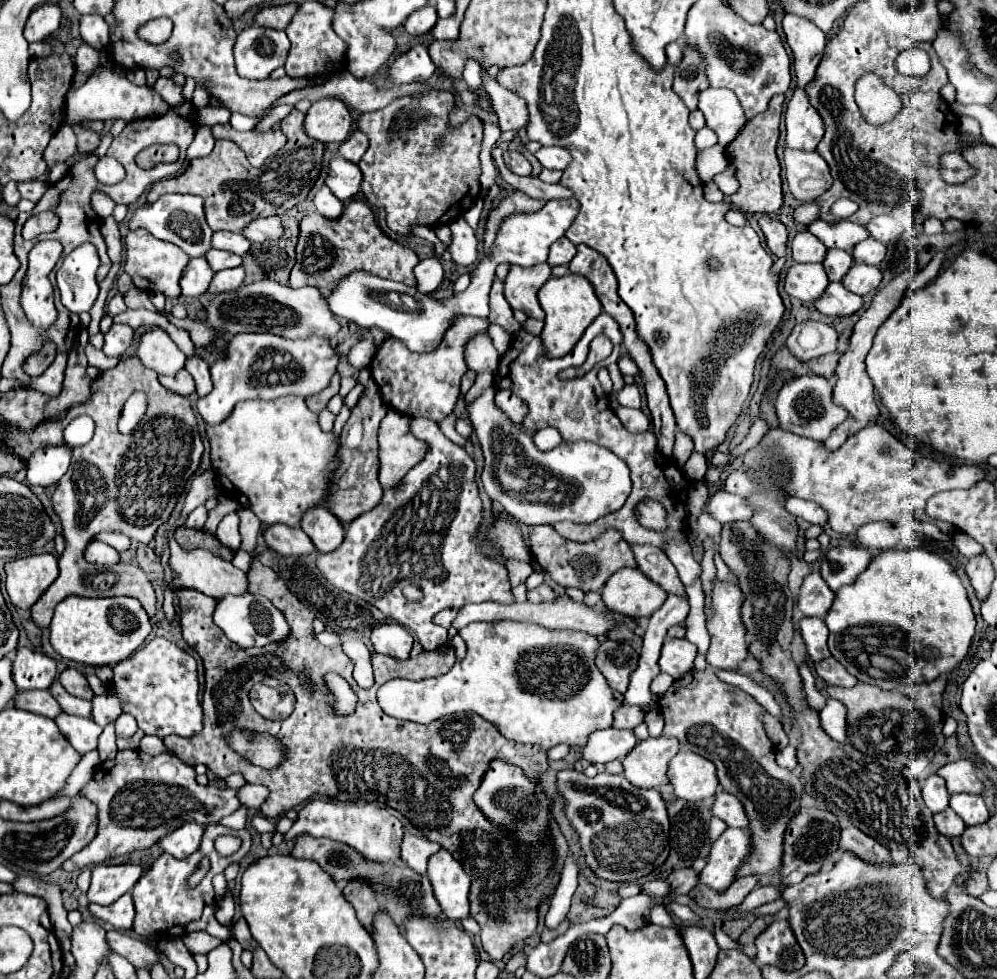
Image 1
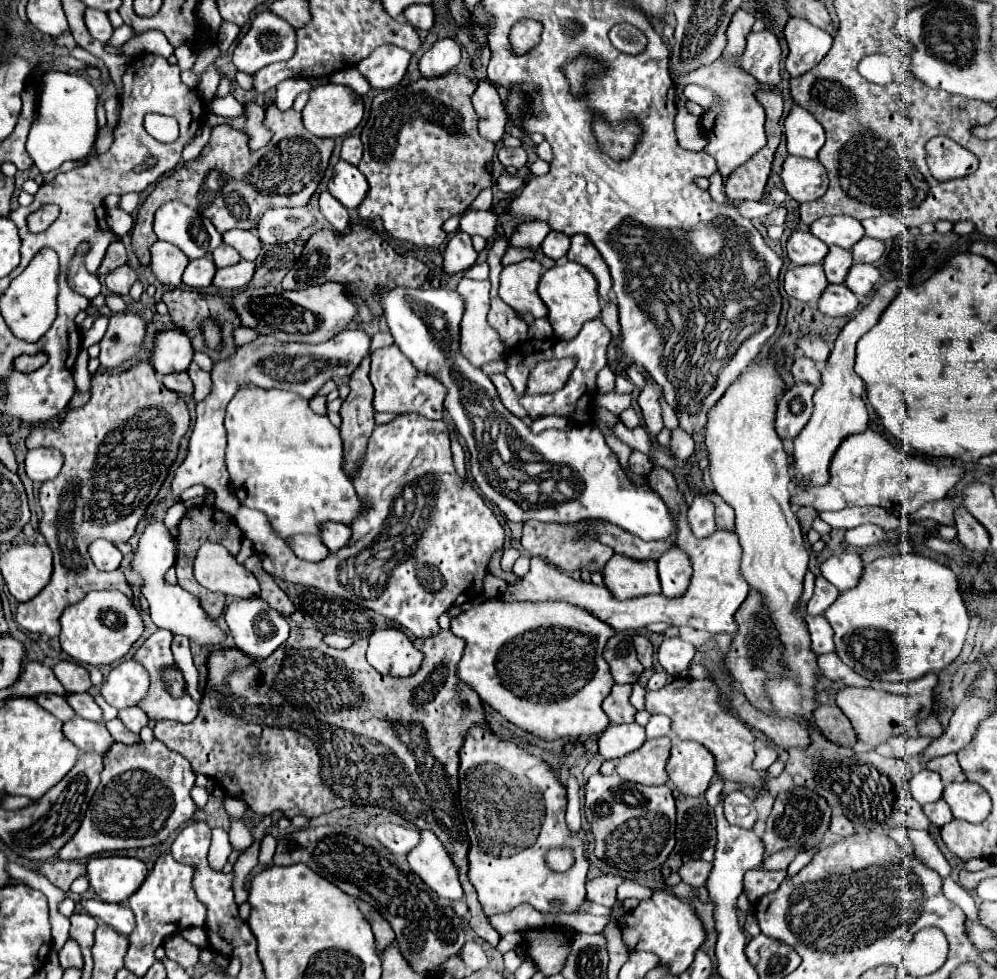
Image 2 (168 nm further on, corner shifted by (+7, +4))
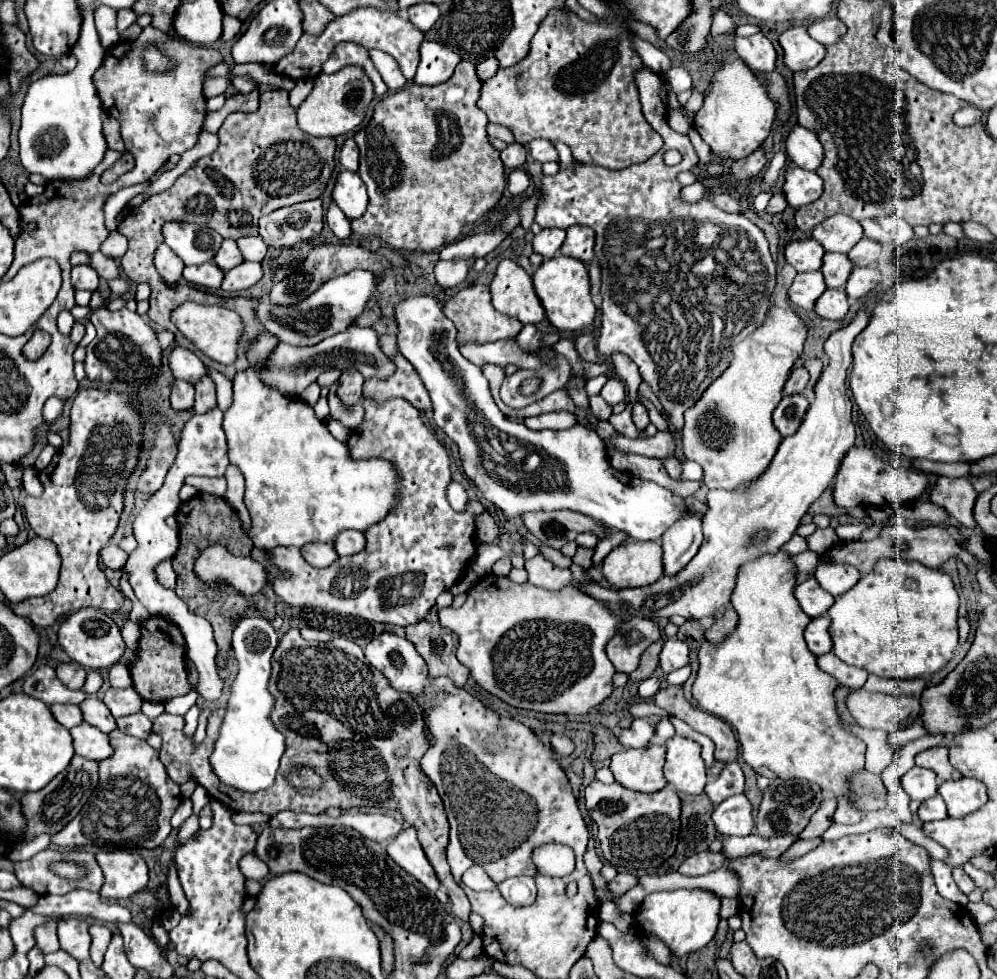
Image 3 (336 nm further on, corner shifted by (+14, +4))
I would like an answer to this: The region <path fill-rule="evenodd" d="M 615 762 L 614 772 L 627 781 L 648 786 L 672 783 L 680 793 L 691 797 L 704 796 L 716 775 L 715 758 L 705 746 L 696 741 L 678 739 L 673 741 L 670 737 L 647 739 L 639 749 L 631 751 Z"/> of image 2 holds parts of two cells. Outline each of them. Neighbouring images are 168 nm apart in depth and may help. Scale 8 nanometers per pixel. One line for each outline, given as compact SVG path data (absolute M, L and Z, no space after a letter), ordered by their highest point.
M670 737L647 739L639 749L616 760L614 772L623 779L640 785L669 784L666 766L672 744L673 739Z
M675 739L666 771L669 783L683 795L704 796L716 775L716 762L711 752L700 743Z

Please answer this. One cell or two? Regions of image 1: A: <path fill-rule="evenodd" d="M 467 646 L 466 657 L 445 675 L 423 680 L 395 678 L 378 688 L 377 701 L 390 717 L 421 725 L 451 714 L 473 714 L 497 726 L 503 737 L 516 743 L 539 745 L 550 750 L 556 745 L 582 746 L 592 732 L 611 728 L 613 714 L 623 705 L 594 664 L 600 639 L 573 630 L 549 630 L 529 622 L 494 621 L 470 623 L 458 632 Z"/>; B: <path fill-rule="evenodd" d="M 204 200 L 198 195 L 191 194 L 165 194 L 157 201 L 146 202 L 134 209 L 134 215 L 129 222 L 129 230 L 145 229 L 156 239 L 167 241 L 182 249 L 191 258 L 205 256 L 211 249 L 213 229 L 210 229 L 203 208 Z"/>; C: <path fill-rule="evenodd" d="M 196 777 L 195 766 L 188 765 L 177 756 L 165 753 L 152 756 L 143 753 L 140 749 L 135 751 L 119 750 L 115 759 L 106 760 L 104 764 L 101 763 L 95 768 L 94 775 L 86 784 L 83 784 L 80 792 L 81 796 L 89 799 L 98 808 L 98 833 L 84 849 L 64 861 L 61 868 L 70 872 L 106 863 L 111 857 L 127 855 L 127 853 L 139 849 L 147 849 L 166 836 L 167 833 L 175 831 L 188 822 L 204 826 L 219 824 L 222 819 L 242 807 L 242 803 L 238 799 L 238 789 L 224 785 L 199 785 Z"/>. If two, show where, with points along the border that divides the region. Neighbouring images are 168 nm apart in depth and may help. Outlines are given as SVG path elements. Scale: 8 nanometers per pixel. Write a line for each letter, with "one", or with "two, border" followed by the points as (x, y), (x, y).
A: one
B: one
C: one

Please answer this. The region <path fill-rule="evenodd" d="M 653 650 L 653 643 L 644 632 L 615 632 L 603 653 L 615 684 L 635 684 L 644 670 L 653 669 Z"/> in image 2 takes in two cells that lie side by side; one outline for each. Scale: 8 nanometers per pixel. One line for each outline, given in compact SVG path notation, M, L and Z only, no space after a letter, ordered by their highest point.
M615 632L607 640L603 655L615 684L635 684L644 671L637 657L633 633Z
M644 632L633 633L633 643L637 652L637 657L641 665L643 665L645 671L653 669L654 664L654 648L653 643L649 641Z

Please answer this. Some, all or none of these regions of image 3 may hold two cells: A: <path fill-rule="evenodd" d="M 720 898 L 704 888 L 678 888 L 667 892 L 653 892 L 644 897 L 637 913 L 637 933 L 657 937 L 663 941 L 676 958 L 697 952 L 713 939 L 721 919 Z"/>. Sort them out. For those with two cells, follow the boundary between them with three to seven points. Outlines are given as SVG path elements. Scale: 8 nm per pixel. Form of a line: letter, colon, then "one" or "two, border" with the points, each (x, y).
A: one

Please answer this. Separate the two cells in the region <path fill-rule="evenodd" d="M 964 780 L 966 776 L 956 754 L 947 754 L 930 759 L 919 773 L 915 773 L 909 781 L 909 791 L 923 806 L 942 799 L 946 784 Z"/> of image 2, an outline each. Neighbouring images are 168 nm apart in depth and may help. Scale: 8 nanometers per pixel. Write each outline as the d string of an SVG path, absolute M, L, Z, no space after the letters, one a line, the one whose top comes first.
M947 754L930 759L924 768L939 773L943 784L963 782L966 780L965 773L961 770L956 754Z
M926 768L921 769L919 773L915 773L909 781L911 796L913 796L921 806L942 799L945 786L946 784L943 784L939 773L935 773L935 771Z

